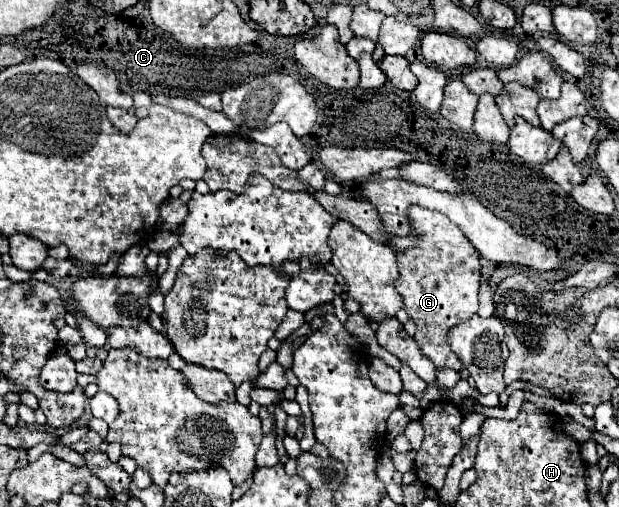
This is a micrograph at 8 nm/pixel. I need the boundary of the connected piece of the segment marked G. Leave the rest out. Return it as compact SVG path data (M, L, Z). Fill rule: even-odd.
M409 207L409 221L413 225L413 237L419 241L401 253L403 259L399 259L399 281L393 285L405 303L403 309L411 319L415 319L415 339L423 355L427 355L437 369L449 367L460 371L464 365L451 351L447 335L457 323L463 323L477 313L481 255L475 251L475 247L471 247L463 231L441 213Z

